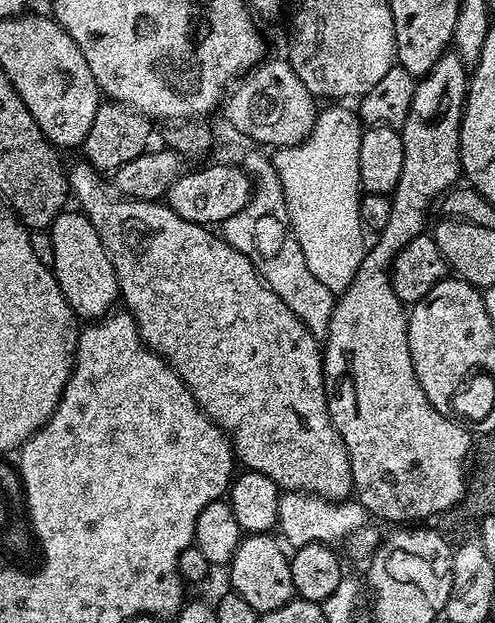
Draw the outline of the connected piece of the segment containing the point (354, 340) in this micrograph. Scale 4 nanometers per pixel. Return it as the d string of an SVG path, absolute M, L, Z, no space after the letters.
M369 246L364 252L364 260L358 273L354 273L354 281L350 281L350 285L345 291L339 292L336 307L330 317L328 334L322 343L324 393L328 396L328 412L332 418L332 424L338 429L348 450L352 466L352 486L358 496L358 501L364 506L365 512L369 516L377 515L378 518L392 523L388 525L412 525L417 521L428 521L431 515L440 515L443 511L450 510L452 506L453 510L463 500L466 486L466 464L470 459L470 435L461 424L456 423L449 415L438 413L438 409L434 409L434 405L430 405L430 401L414 373L410 345L408 344L408 311L405 303L398 297L398 293L394 293L391 270L392 262L389 261L388 255L376 255L376 251Z

